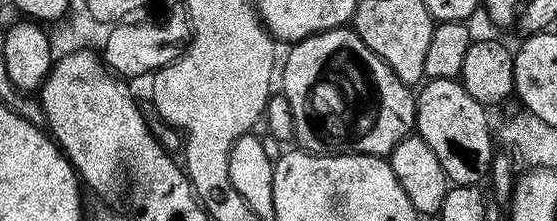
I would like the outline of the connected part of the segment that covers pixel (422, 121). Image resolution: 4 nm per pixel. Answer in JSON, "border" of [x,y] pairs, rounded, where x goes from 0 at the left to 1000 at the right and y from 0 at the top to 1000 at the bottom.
{"border":[[[822,357],[767,362],[750,403],[745,457],[749,606],[770,643],[777,697],[785,697],[785,733],[792,733],[792,769],[799,769],[811,837],[860,842],[876,810],[885,701],[885,579],[882,588],[874,566],[874,507],[876,493],[858,471]]]}

